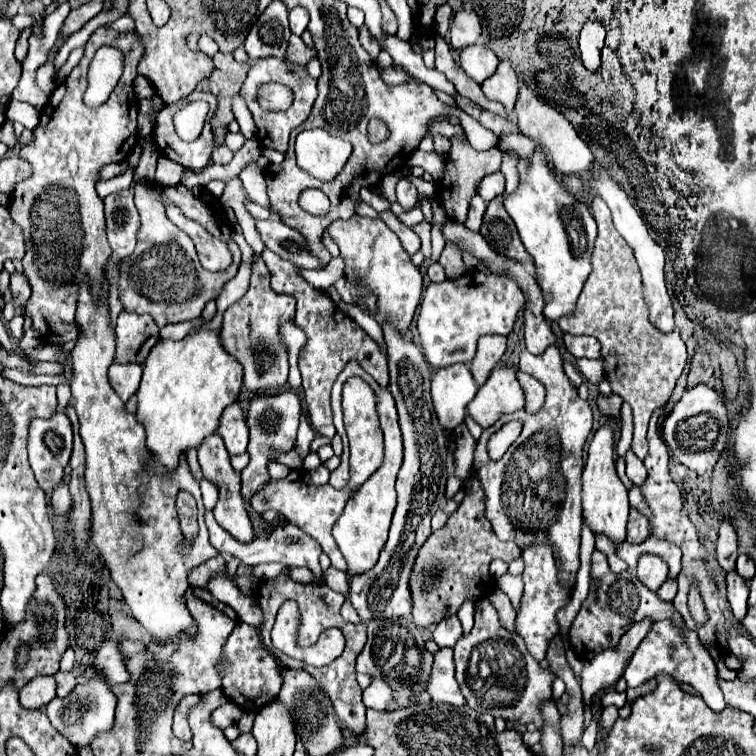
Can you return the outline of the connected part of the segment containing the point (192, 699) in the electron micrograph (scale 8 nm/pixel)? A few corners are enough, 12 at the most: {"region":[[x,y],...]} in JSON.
{"region":[[186,695],[174,711],[174,735],[192,740],[186,713],[198,695]]}

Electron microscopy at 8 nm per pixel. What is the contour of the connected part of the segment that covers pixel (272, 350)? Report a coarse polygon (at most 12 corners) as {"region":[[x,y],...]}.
{"region":[[260,255],[246,295],[230,305],[222,347],[244,385],[282,389],[288,351],[280,335],[296,301],[268,285]]}

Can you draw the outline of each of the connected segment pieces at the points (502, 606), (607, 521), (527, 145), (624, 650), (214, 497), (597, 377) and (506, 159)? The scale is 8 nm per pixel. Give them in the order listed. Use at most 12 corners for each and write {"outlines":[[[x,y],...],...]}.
{"outlines":[[[500,589],[488,599],[496,607],[501,625],[514,631],[514,611],[510,599]],[[614,423],[590,443],[582,475],[584,523],[626,541],[628,491],[616,475]],[[522,133],[500,137],[502,149],[530,157],[534,141]],[[652,621],[634,623],[616,649],[584,663],[584,707],[624,673]],[[202,479],[204,507],[214,509],[218,501],[218,487]],[[602,358],[577,360],[580,375],[588,383],[598,383],[604,377]],[[502,153],[502,175],[506,191],[516,189],[516,163],[518,155]]]}

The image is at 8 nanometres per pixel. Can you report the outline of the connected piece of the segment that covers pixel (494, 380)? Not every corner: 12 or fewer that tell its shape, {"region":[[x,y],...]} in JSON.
{"region":[[494,367],[468,403],[480,427],[524,409],[514,367]]}

